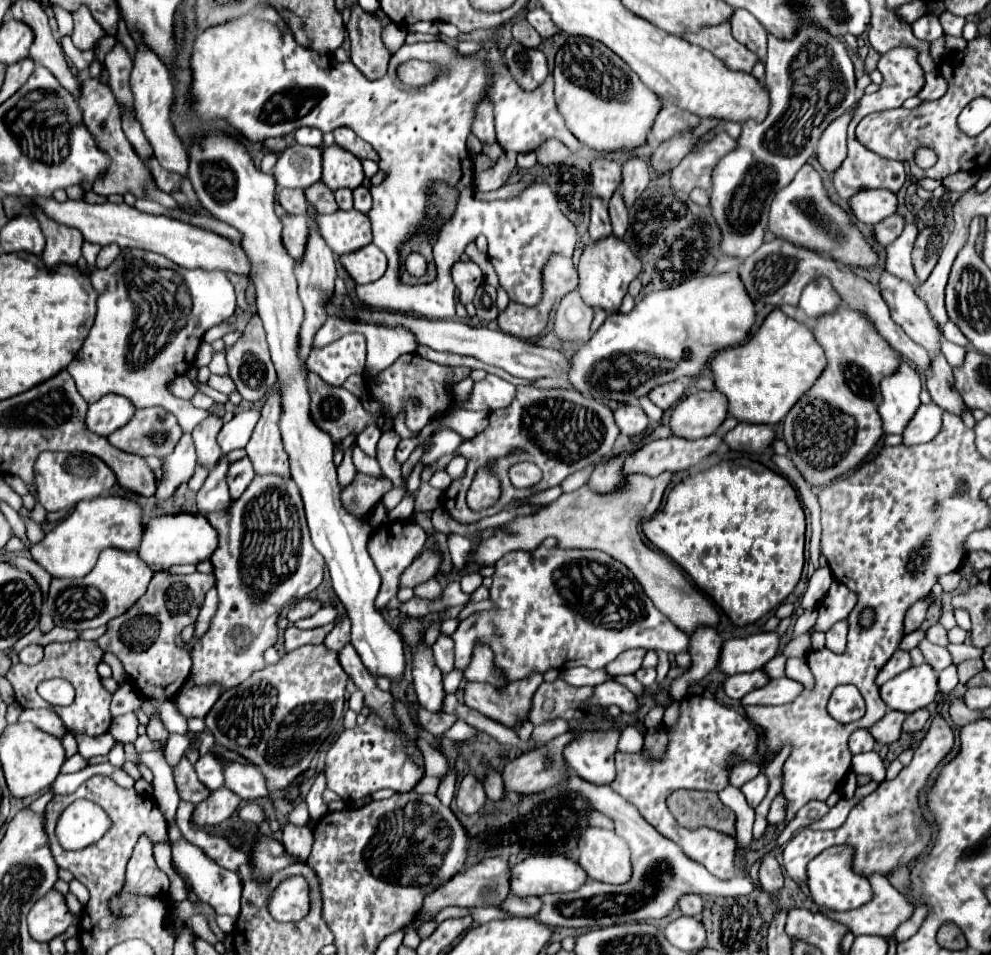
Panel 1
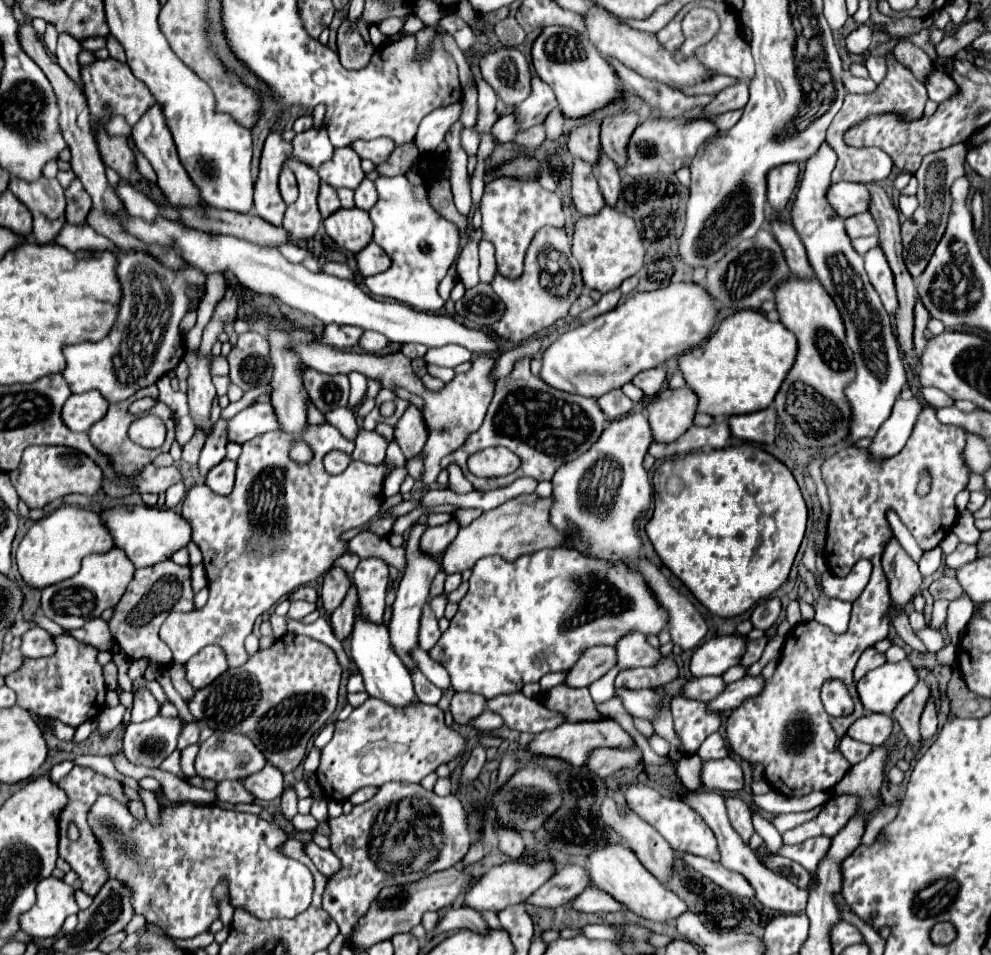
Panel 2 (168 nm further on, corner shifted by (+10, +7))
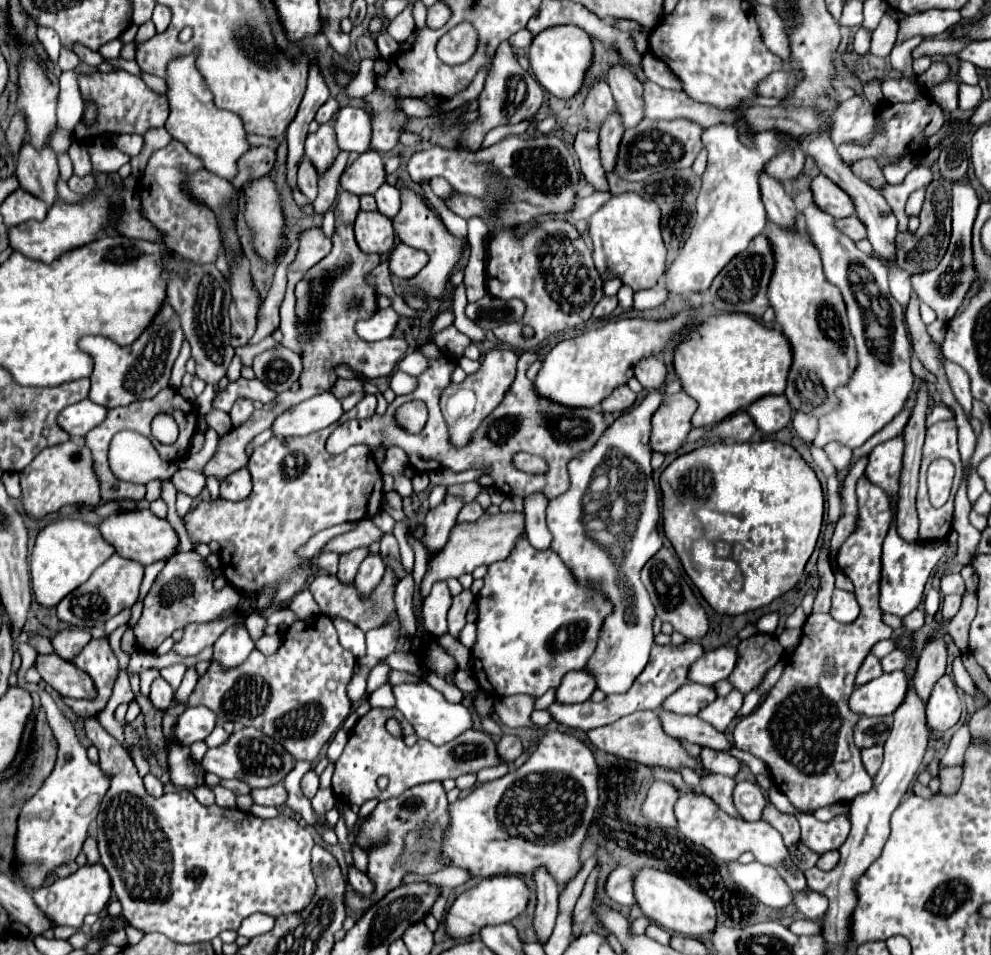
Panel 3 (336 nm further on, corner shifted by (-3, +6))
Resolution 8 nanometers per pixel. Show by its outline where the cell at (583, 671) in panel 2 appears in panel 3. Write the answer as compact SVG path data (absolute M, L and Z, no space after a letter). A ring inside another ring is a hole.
M584 671L568 673L560 683L560 687L556 689L556 703L574 705L574 703L588 701L594 689L596 689L596 681L588 673Z

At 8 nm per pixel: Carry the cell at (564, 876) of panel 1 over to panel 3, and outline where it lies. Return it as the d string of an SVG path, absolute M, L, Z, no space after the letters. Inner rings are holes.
M498 875L498 877L488 877L482 879L476 887L466 889L456 897L456 901L450 905L444 925L446 933L452 939L466 939L476 933L484 925L500 925L500 923L510 923L516 915L520 915L528 905L528 887L518 875Z

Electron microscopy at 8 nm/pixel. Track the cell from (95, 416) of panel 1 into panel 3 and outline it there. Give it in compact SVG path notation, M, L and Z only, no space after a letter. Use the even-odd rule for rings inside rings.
M84 399L84 401L78 401L76 405L70 405L64 411L60 411L58 425L70 437L86 437L86 433L90 429L94 429L96 425L100 425L104 421L106 413L108 413L106 407L96 405L90 399Z

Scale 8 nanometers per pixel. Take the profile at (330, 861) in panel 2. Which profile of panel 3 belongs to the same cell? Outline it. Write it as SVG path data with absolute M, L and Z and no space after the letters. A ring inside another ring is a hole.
M350 867L348 869L348 883L360 893L360 895L368 895L368 893L372 893L372 881L364 875L364 873L360 873L356 867Z

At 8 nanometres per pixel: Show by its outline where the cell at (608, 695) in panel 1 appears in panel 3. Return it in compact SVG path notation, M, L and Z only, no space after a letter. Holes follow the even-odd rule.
M660 711L660 719L664 725L664 731L672 737L680 737L688 743L696 745L706 745L716 751L730 751L732 745L726 739L724 733L716 731L712 725L702 721L696 715L674 715L674 713L664 713Z

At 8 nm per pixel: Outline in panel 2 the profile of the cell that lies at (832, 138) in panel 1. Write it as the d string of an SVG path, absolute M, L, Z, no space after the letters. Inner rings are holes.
M823 142L819 152L815 152L815 156L811 156L811 160L807 160L807 168L805 168L805 174L803 174L803 180L801 180L801 186L799 186L799 192L797 192L791 216L793 216L793 226L795 226L797 234L801 236L801 242L807 248L807 256L811 260L811 266L815 270L817 280L823 284L823 288L835 300L835 304L837 304L837 308L839 308L839 312L843 316L845 330L847 330L847 342L849 342L849 346L853 350L853 356L855 356L857 378L855 378L853 384L847 386L847 392L845 392L849 402L851 402L851 412L853 412L849 440L855 442L855 440L865 438L865 436L873 438L879 432L881 424L889 418L891 408L893 408L895 400L899 398L903 386L907 384L907 370L905 370L905 364L903 364L897 340L893 336L891 316L885 312L885 308L883 308L875 288L871 286L871 282L867 278L867 272L863 268L863 258L851 246L851 238L847 236L847 232L843 228L843 218L835 214L831 204L827 204L827 190L831 186L831 172L835 168L835 164L837 164L835 150L827 142Z

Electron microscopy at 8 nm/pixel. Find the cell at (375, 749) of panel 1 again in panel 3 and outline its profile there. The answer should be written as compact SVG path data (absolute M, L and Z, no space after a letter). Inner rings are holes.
M370 709L364 717L358 719L354 729L350 731L350 739L344 747L344 753L336 761L334 777L332 777L332 789L338 797L338 801L346 805L364 805L370 799L386 801L392 797L402 795L406 789L428 783L428 781L444 781L444 779L456 779L464 773L478 773L484 767L494 765L512 765L510 761L500 761L498 749L494 739L480 731L480 729L468 729L452 743L446 743L442 747L432 745L430 741L418 739L414 745L406 745L404 739L394 739L386 731L386 721L394 717L402 723L404 737L412 735L414 729L408 721L404 721L404 715L398 709ZM380 775L388 775L390 783L384 791L378 789L376 781Z

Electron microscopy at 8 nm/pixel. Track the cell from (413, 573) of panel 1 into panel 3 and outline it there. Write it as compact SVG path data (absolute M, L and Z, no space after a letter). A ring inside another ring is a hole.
M470 501L458 513L458 521L476 521L482 513L484 513L484 509L480 507L480 503L478 501Z

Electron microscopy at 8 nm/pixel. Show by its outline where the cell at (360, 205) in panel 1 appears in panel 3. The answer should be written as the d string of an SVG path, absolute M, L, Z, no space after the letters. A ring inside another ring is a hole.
M384 183L378 193L374 195L378 201L378 211L390 219L396 217L396 213L400 211L400 191L388 183Z

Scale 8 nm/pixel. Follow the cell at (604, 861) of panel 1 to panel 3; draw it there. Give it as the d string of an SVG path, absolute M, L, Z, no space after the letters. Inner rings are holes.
M640 869L640 873L634 877L634 895L644 915L670 933L680 933L686 937L710 937L712 929L716 929L714 901L704 891L688 885L684 879L672 873L658 869Z

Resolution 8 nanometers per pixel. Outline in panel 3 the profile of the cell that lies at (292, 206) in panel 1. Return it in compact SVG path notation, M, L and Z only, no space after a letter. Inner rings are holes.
M302 161L302 165L298 167L298 187L310 201L314 201L318 195L316 181L318 181L318 177L316 177L316 169L312 169L312 163Z

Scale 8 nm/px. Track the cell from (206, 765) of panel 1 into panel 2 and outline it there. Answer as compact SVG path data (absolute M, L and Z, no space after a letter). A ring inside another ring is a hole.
M219 730L213 732L213 736L209 736L199 746L199 754L195 758L197 776L209 778L209 780L215 780L215 782L245 778L249 774L259 772L263 766L265 766L263 754L257 750L257 746L251 744L251 740L247 736L243 736L243 734L231 734L231 732L219 732Z

